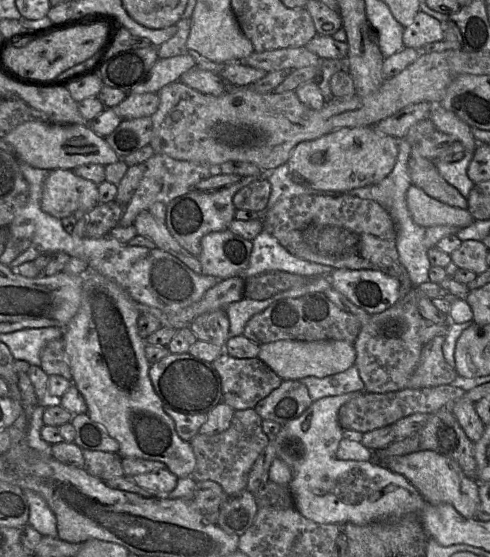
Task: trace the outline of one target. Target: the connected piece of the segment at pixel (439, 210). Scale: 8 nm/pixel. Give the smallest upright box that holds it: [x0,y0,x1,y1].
[406,183,474,229]

